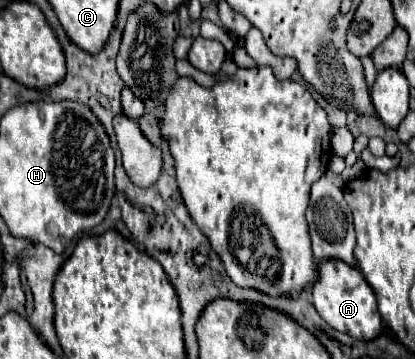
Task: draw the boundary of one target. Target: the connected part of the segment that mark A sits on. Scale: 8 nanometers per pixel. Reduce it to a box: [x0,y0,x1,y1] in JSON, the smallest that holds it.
[312,260,382,340]

